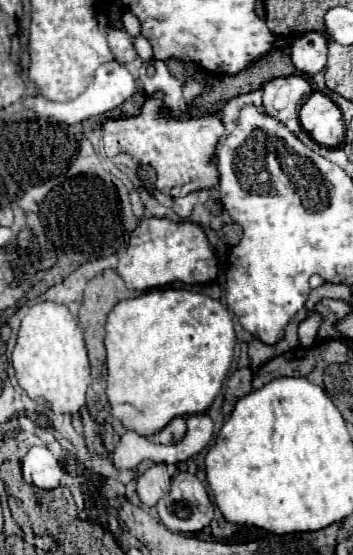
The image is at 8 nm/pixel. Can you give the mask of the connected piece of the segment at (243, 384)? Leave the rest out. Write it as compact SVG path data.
M251 367L237 369L235 373L231 373L231 377L229 377L229 381L227 381L227 389L225 389L223 415L229 415L229 413L233 411L233 407L235 407L235 403L253 389L253 387L251 387L251 379L253 379Z

